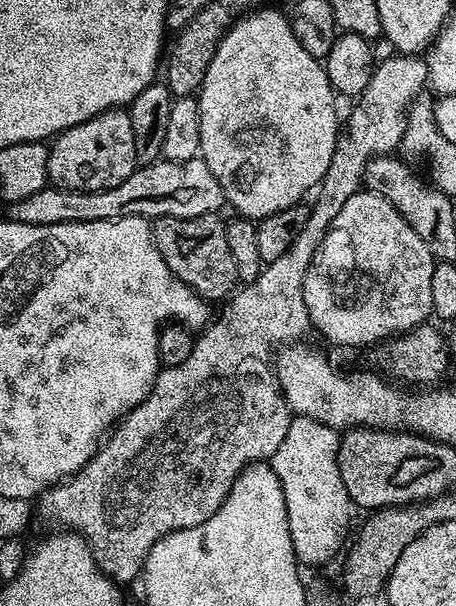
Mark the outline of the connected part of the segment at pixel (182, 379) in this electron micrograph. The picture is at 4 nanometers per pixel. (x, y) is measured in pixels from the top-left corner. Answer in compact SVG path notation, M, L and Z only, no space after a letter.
M393 56L394 58L386 58L383 62L379 61L375 65L374 71L371 74L371 79L368 80L368 86L364 88L362 94L357 96L354 107L350 110L350 115L345 115L344 125L341 127L338 135L338 143L332 152L332 164L328 164L328 172L324 172L320 185L317 187L316 195L318 199L312 202L310 206L310 215L304 224L304 228L300 230L300 236L296 236L296 240L292 244L292 248L288 248L288 252L284 252L284 256L278 257L276 260L265 263L261 274L254 279L253 282L243 285L225 303L226 311L223 312L222 318L215 317L195 337L194 350L188 360L182 364L175 366L167 366L159 369L158 378L154 382L154 386L150 390L150 395L141 402L134 410L129 410L122 417L122 421L117 423L106 435L103 443L99 446L97 452L92 456L92 460L88 464L84 464L84 468L80 468L78 473L73 478L66 479L65 482L58 483L57 486L51 486L45 494L41 495L40 503L42 502L42 514L50 522L55 522L55 527L65 528L70 532L77 532L85 538L86 543L90 545L90 551L94 554L94 559L98 562L101 568L108 577L114 579L119 584L125 584L139 577L142 573L142 566L146 562L148 552L152 552L154 545L159 542L164 536L168 536L177 530L184 528L192 528L196 524L204 524L204 520L208 520L208 516L212 516L220 508L220 504L224 504L224 500L228 496L228 492L232 488L232 484L238 478L238 473L246 466L252 466L255 462L266 462L274 453L276 448L280 448L280 444L284 441L284 436L288 433L288 426L292 417L290 405L286 403L286 397L282 395L282 385L278 382L278 375L275 367L266 359L266 350L270 350L273 346L281 347L283 344L294 344L302 338L306 333L311 333L310 317L308 316L308 308L304 304L304 276L308 272L308 264L312 260L312 256L318 251L318 246L324 240L324 236L330 230L332 220L336 220L336 212L340 212L340 208L344 208L344 204L348 204L348 200L354 194L359 193L363 189L364 179L366 176L366 166L372 158L380 158L389 155L391 152L397 151L402 146L402 136L406 131L406 116L410 108L411 102L419 97L421 90L427 85L428 79L426 76L426 59L422 56Z

